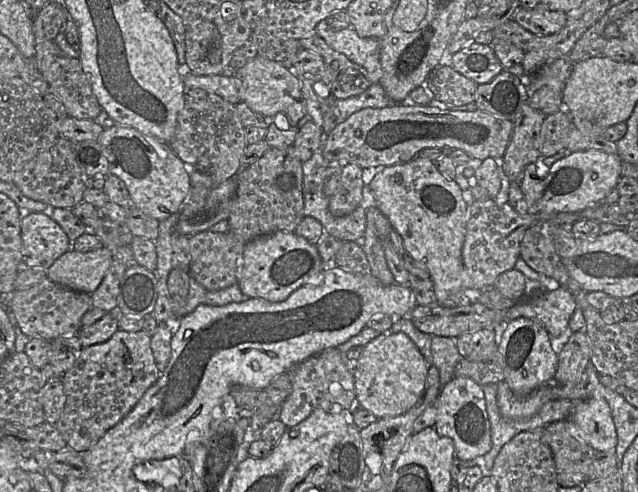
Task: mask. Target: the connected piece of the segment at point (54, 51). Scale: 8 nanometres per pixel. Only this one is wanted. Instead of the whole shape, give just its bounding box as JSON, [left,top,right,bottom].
[35,37,101,120]

